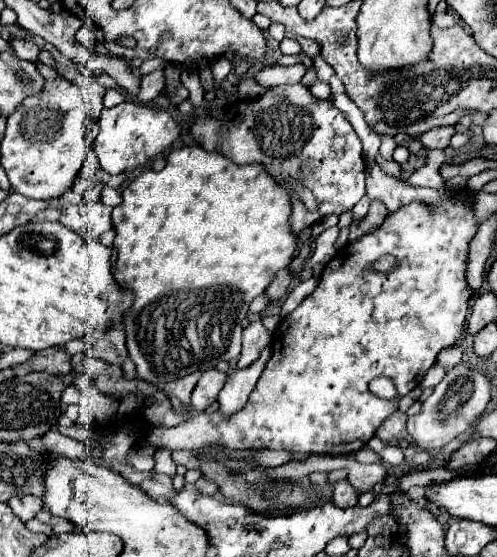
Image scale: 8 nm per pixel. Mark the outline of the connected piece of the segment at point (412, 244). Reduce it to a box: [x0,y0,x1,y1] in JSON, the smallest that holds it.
[146,201,478,455]

